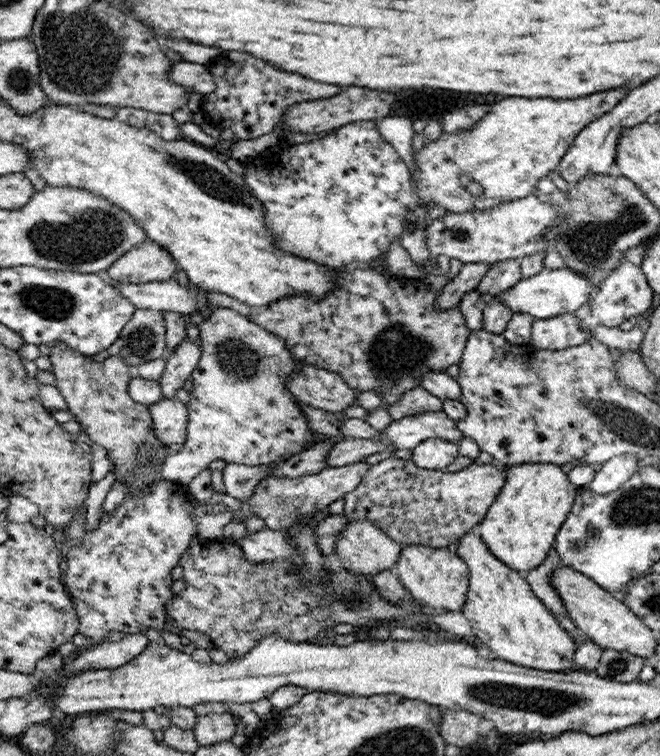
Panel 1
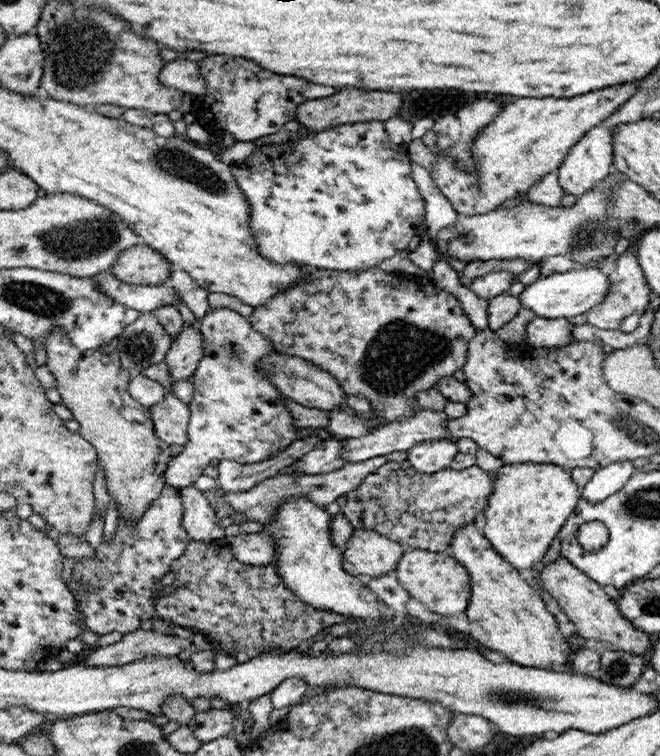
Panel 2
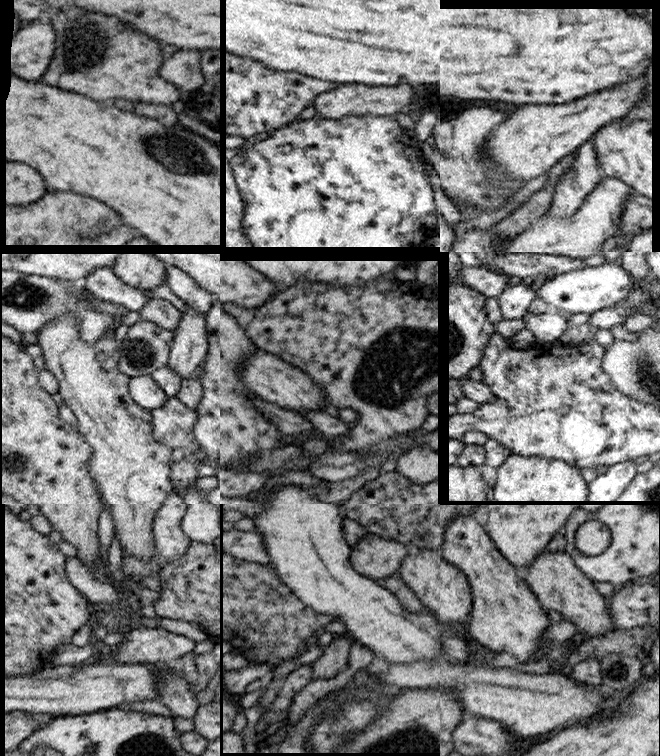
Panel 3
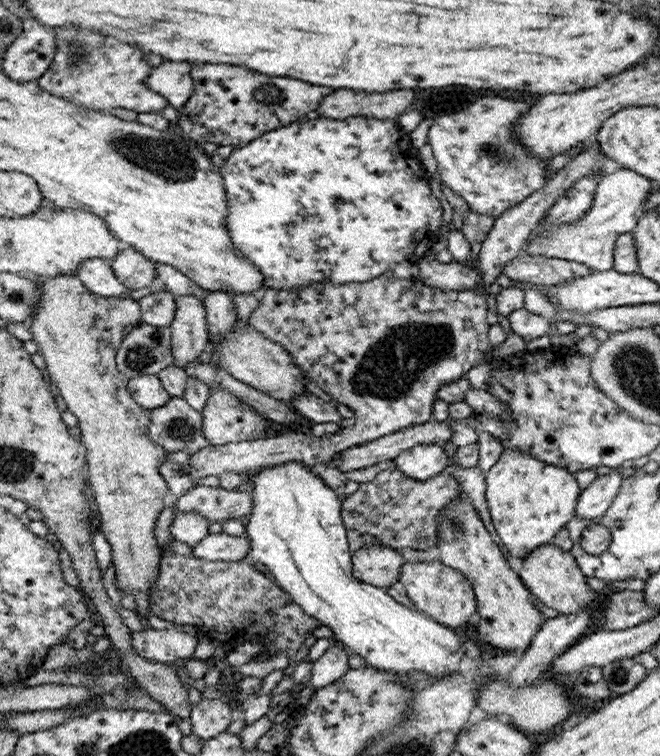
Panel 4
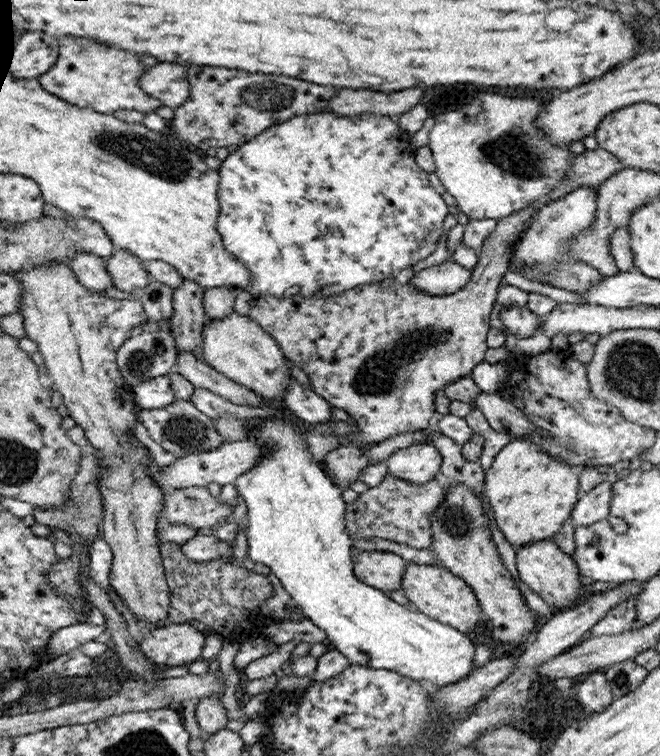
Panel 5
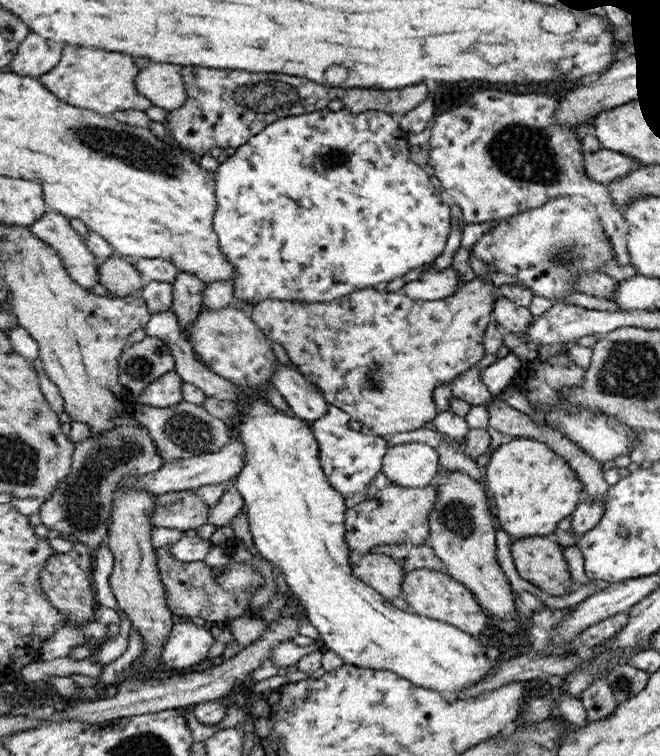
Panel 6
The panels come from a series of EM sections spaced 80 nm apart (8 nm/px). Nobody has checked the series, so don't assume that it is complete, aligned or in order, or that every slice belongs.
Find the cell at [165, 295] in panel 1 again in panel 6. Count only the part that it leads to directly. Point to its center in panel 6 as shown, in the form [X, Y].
[53, 228]

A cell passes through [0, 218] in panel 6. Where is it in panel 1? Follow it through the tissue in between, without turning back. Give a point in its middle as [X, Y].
[11, 192]

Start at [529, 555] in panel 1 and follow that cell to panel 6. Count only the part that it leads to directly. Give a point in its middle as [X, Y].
[534, 489]

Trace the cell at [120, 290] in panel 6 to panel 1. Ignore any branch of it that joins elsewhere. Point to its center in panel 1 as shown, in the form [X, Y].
[149, 263]

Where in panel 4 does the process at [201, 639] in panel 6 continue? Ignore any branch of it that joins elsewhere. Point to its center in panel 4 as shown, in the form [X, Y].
[163, 646]

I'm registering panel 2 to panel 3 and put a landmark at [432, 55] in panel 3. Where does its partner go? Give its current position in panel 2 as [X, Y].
[427, 60]

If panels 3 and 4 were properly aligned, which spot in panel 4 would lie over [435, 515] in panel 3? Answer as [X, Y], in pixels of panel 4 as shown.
[432, 519]

